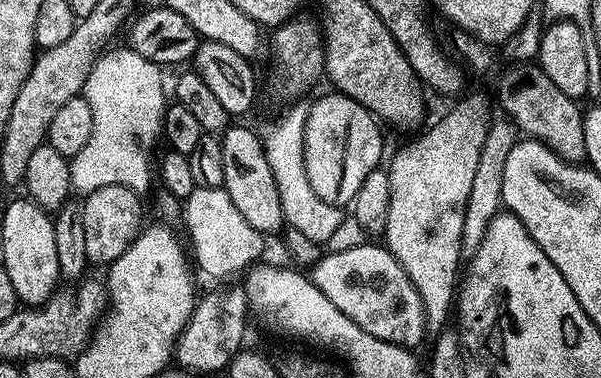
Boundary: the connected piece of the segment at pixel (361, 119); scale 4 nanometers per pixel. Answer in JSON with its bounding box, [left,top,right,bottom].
[304,95,384,207]

